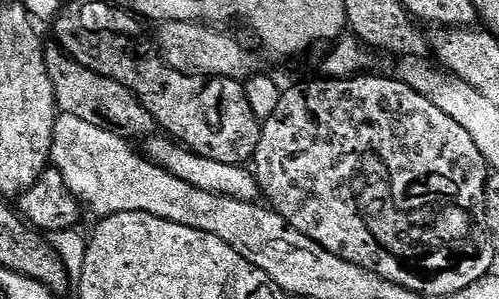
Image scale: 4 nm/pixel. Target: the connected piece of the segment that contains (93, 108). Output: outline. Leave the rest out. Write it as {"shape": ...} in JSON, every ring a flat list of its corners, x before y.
{"shape":[[53,46,46,47,46,64,61,114,80,117,80,121,88,121,88,125,96,125,105,131,116,131,126,137,150,137,155,134,154,115,148,113,138,96,133,95,124,85,120,85,120,81,112,81,80,65,80,61,73,59,61,46]]}

